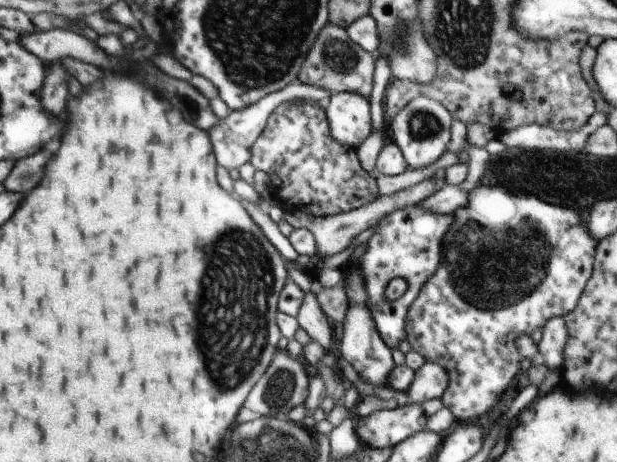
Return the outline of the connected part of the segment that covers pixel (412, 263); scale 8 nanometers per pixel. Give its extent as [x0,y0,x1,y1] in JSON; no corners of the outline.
[359,206,453,349]

